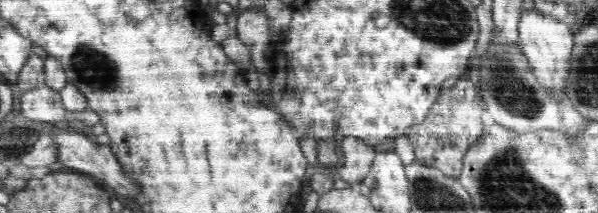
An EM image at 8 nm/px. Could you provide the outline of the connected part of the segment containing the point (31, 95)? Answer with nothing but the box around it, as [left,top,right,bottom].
[20,85,69,125]

